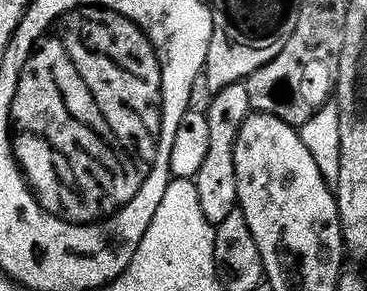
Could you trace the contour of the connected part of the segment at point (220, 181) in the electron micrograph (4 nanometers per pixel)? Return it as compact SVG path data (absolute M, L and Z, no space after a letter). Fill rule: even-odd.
M236 83L227 89L216 92L210 98L207 112L209 125L209 148L207 157L200 160L195 176L197 185L197 207L203 213L203 217L214 225L227 221L231 213L238 210L237 202L237 165L235 163L235 151L237 149L236 137L241 134L243 125L249 120L253 111L251 97L247 97L247 89L244 83ZM217 135L221 135L217 139Z

